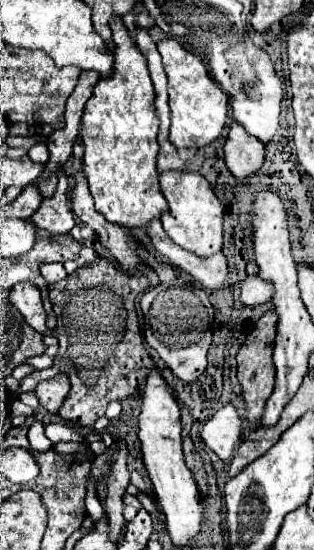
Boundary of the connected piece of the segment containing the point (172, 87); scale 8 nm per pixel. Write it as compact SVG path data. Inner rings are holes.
M165 39L157 43L163 57L165 73L169 79L169 107L171 107L171 133L169 141L175 147L205 147L221 137L227 123L229 97L221 85L209 75L205 61L187 51L179 41Z

